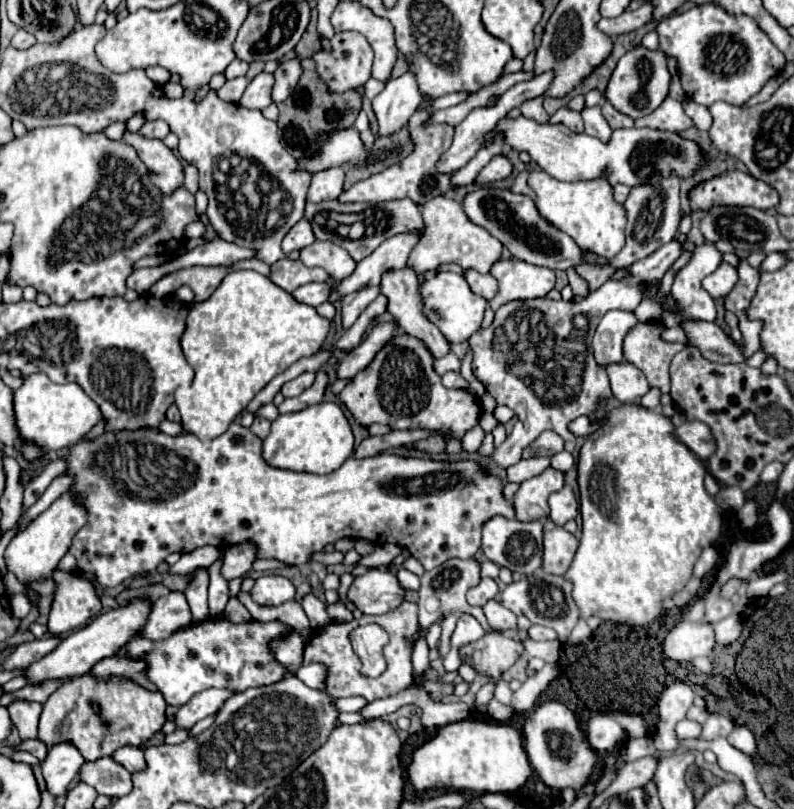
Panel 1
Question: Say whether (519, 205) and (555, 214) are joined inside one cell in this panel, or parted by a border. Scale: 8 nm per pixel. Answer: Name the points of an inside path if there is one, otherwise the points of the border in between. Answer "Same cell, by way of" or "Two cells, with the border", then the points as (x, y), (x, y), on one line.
Two cells, with the border (511, 189), (511, 192), (528, 196), (533, 200), (542, 219), (545, 219), (546, 223), (552, 224), (555, 228), (571, 236), (584, 251), (610, 259)

